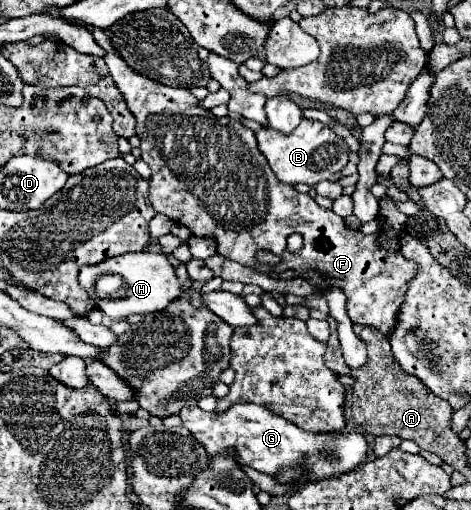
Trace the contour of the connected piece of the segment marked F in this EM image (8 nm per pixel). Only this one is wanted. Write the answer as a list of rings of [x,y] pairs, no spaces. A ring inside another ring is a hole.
[[[80,23],[86,31],[92,33],[94,41],[106,51],[104,61],[110,69],[110,75],[126,99],[128,109],[136,117],[136,135],[140,137],[142,159],[150,165],[150,203],[156,213],[170,217],[174,223],[186,225],[196,237],[216,237],[218,253],[230,261],[238,261],[240,265],[252,267],[262,273],[282,273],[286,269],[294,269],[298,277],[312,281],[314,287],[342,287],[348,299],[348,317],[352,323],[370,325],[388,335],[396,325],[398,309],[404,301],[406,283],[416,275],[416,263],[410,263],[402,257],[402,253],[390,253],[378,245],[378,235],[364,235],[360,231],[348,229],[344,219],[338,217],[332,209],[320,207],[312,197],[298,193],[292,185],[284,185],[272,173],[268,161],[258,151],[256,135],[234,121],[232,117],[216,117],[212,111],[204,109],[198,99],[186,87],[168,87],[156,83],[140,73],[132,71],[120,53],[114,49],[110,31],[100,27],[88,27]],[[292,233],[300,233],[304,237],[304,247],[298,253],[286,251],[286,239]],[[268,249],[280,257],[280,263],[266,267],[256,261],[256,251]]]

